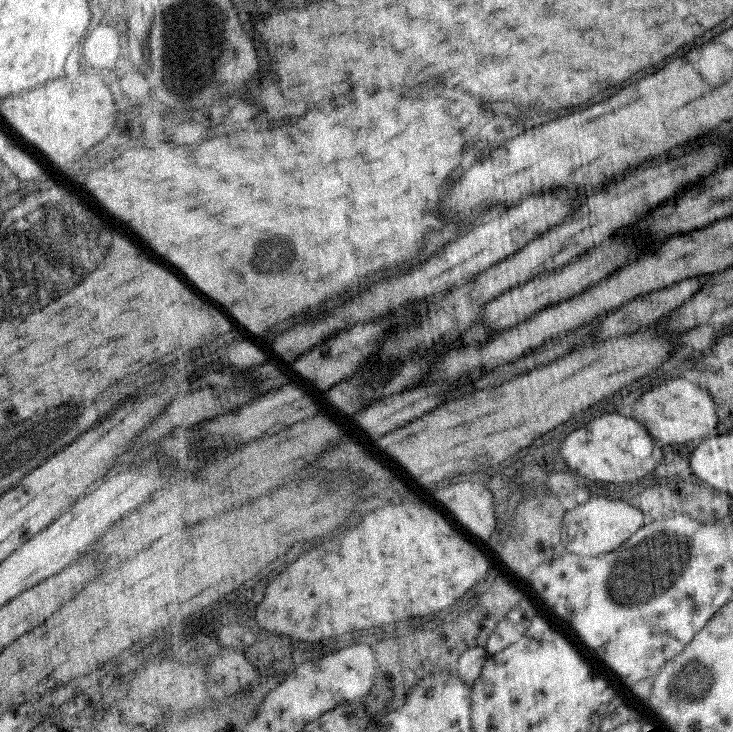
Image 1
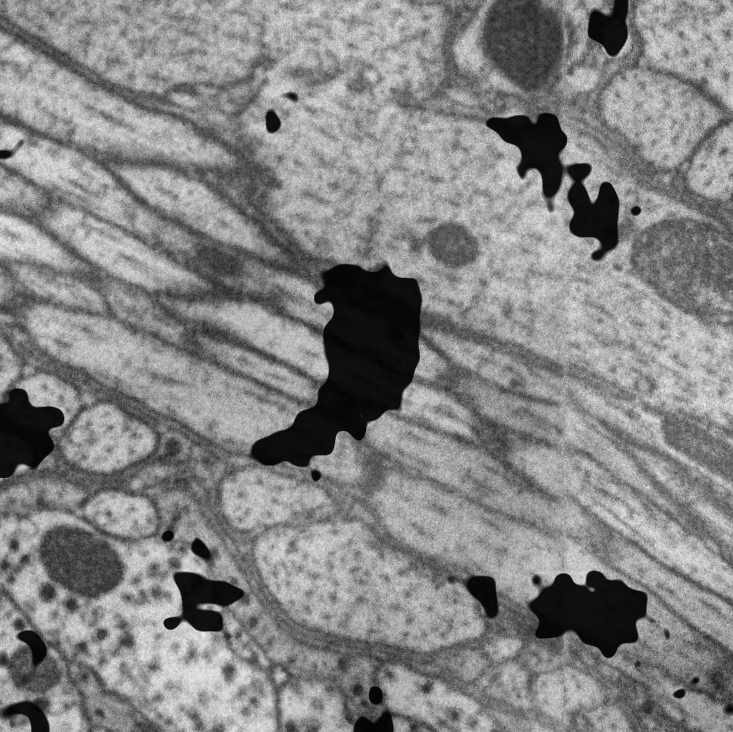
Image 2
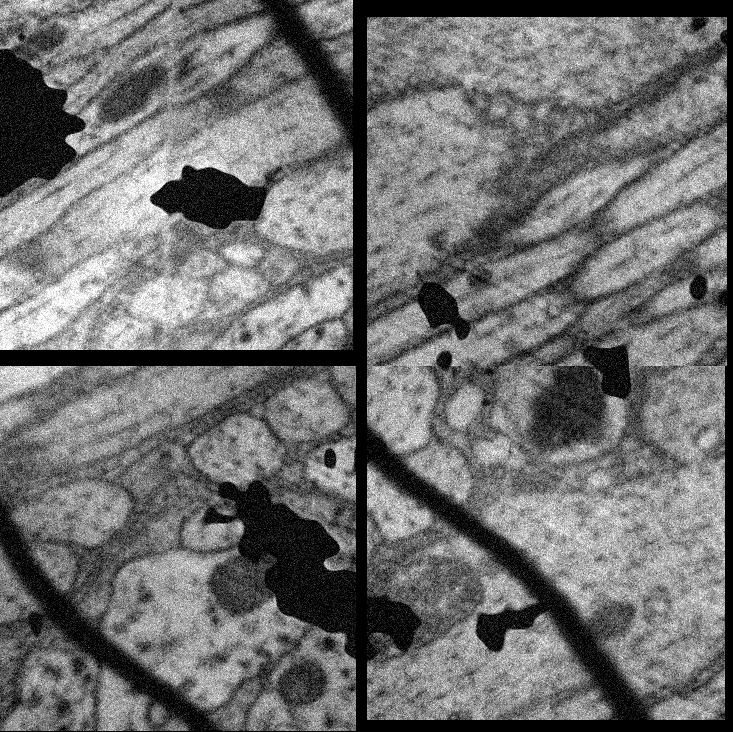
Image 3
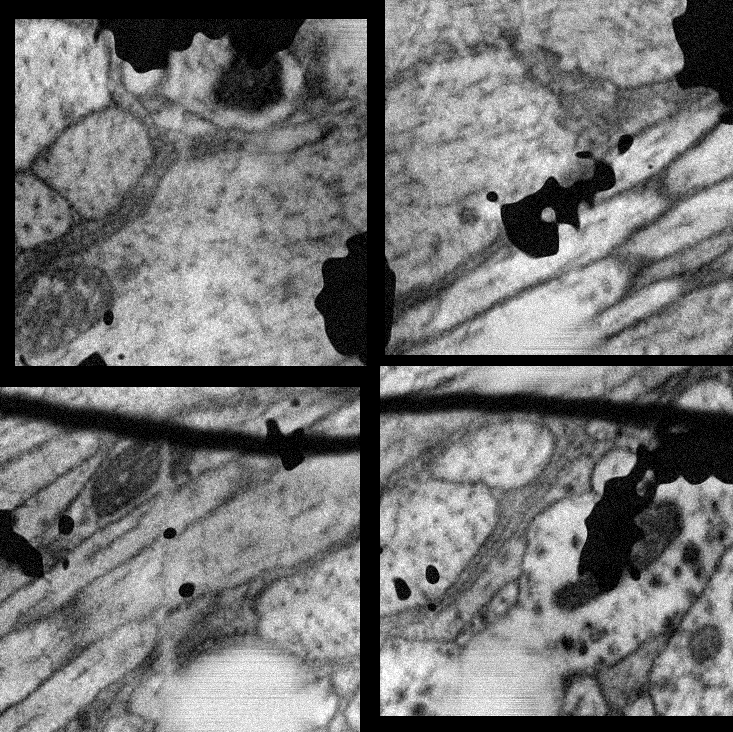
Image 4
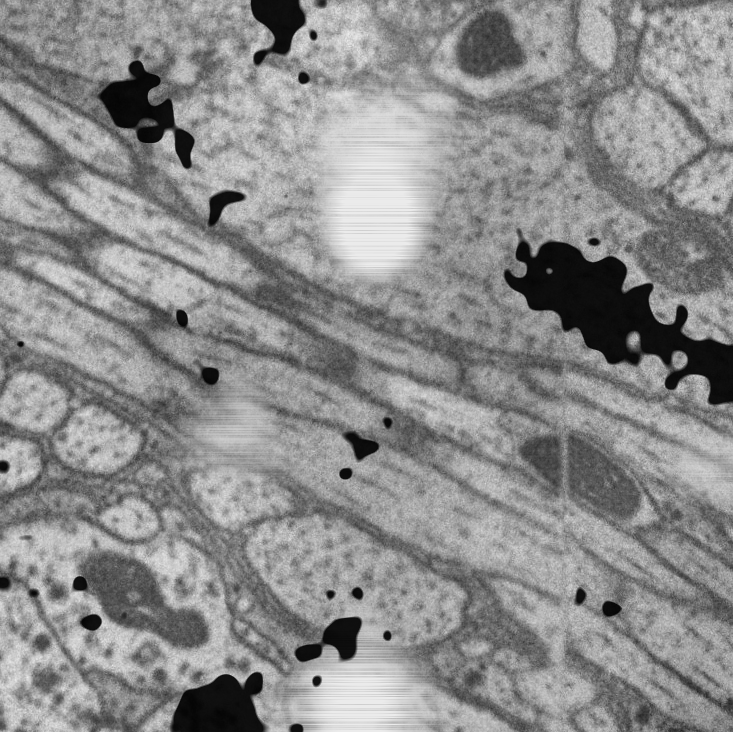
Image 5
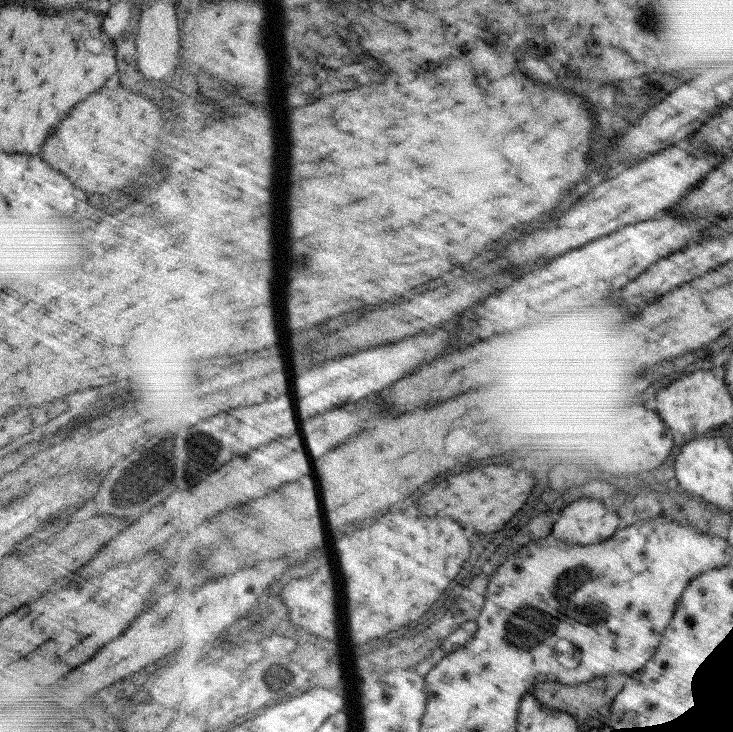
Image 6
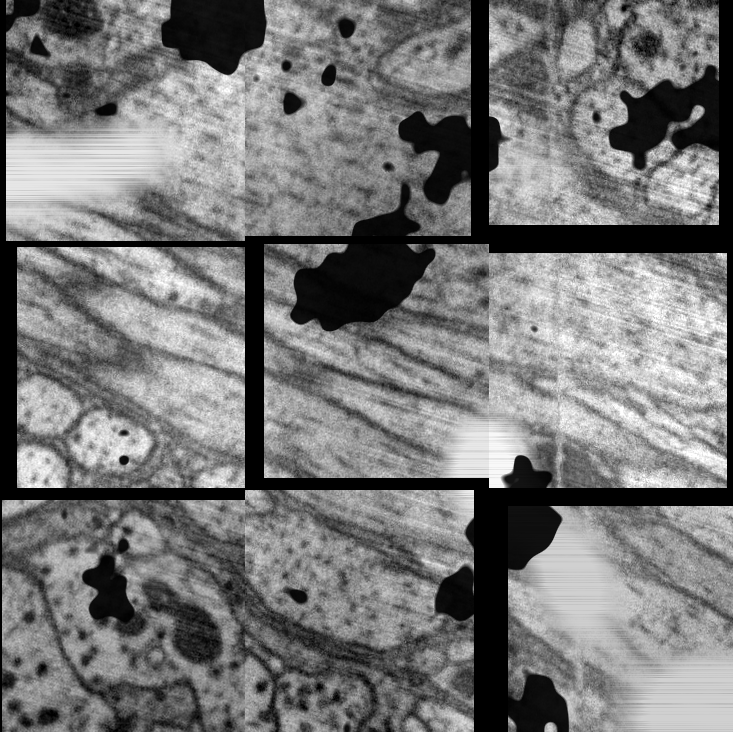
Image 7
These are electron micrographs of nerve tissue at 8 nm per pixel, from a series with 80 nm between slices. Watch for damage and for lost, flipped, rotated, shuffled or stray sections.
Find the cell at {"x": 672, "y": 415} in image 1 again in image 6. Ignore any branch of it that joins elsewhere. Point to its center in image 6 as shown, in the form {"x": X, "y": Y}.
{"x": 698, "y": 404}

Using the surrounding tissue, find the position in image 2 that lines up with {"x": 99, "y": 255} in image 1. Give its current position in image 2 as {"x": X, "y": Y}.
{"x": 649, "y": 272}

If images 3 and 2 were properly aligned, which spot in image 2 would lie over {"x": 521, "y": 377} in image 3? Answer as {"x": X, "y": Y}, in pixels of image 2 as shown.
{"x": 557, "y": 14}

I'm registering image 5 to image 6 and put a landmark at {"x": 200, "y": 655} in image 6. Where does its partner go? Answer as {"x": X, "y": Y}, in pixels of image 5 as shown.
{"x": 548, "y": 657}

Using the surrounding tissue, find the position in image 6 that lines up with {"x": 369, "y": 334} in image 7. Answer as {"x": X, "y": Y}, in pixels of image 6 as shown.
{"x": 365, "y": 346}

